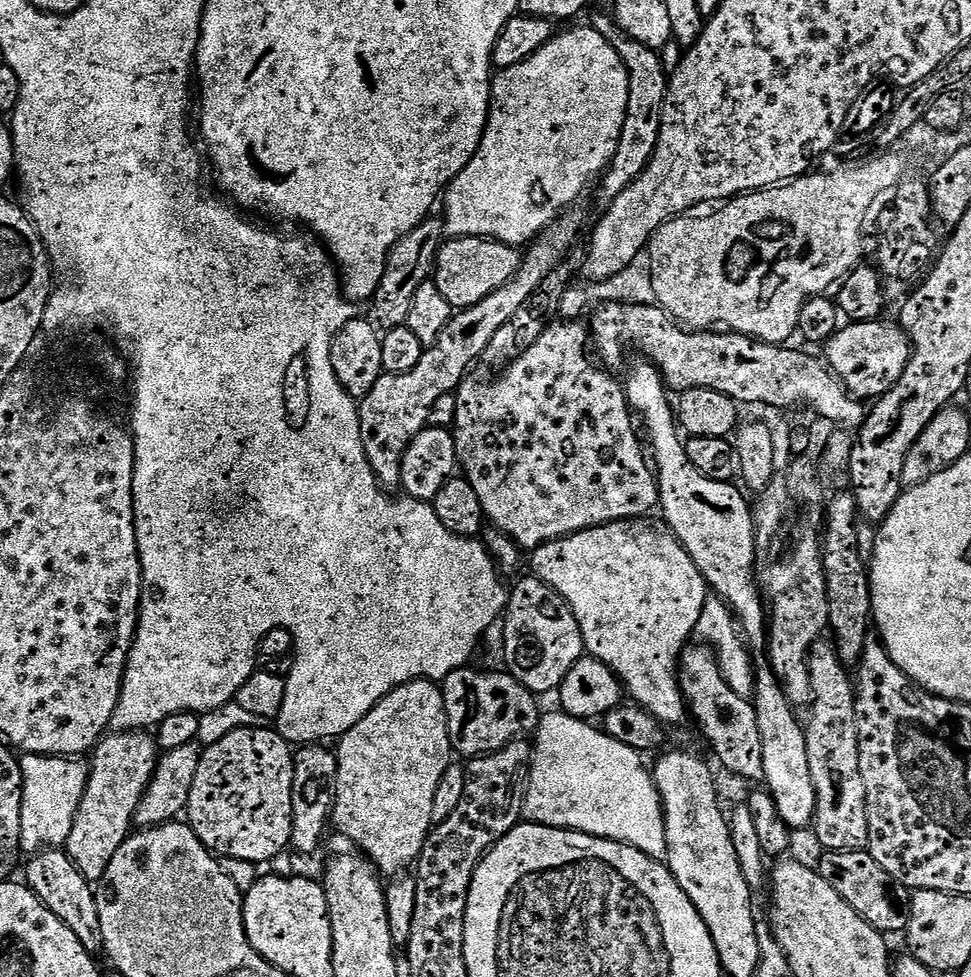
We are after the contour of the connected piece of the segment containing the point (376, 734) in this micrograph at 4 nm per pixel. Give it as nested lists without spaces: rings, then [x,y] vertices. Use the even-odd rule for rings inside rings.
[[[426,679],[412,680],[409,684],[403,684],[401,688],[395,688],[389,696],[382,698],[376,703],[374,710],[370,710],[370,714],[366,714],[366,718],[362,718],[362,722],[358,722],[358,726],[354,726],[346,735],[339,737],[334,751],[336,754],[336,786],[330,821],[331,827],[333,829],[337,828],[346,839],[353,840],[361,848],[357,849],[367,859],[371,860],[385,877],[399,877],[407,869],[404,867],[408,863],[409,867],[413,862],[420,859],[420,852],[424,849],[424,843],[428,841],[428,834],[434,827],[431,820],[434,807],[434,794],[437,793],[438,784],[441,782],[443,775],[446,774],[448,766],[454,760],[452,743],[448,737],[448,719],[446,718],[446,710],[444,709],[443,691],[433,681]]]

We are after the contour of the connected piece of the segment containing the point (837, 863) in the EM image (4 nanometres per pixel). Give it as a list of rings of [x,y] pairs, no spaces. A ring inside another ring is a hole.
[[[866,850],[825,851],[818,871],[822,878],[826,878],[826,882],[830,882],[830,886],[834,886],[834,890],[838,890],[838,894],[842,894],[846,902],[850,902],[850,906],[864,921],[870,922],[886,936],[891,936],[896,932],[903,933],[907,929],[911,916],[909,889],[890,878]]]

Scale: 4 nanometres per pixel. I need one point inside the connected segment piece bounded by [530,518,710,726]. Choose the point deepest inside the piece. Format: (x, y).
(636, 594)

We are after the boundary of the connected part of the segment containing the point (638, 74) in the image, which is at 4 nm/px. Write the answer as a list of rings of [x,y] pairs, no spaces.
[[[606,11],[597,14],[590,20],[590,26],[618,50],[622,62],[626,66],[626,74],[630,78],[630,102],[626,102],[626,122],[622,122],[622,134],[618,138],[618,150],[614,150],[614,158],[608,163],[602,179],[599,181],[600,194],[596,198],[597,213],[603,214],[608,207],[646,170],[651,162],[654,150],[658,146],[660,127],[662,126],[662,110],[664,99],[668,93],[668,81],[670,76],[663,70],[663,62],[660,61],[659,51],[642,42],[635,41],[628,37],[619,26],[616,25],[613,17]]]

